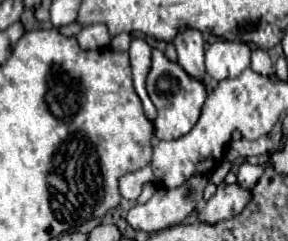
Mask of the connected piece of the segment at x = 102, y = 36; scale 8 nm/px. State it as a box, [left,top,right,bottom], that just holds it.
[78,23,110,49]

